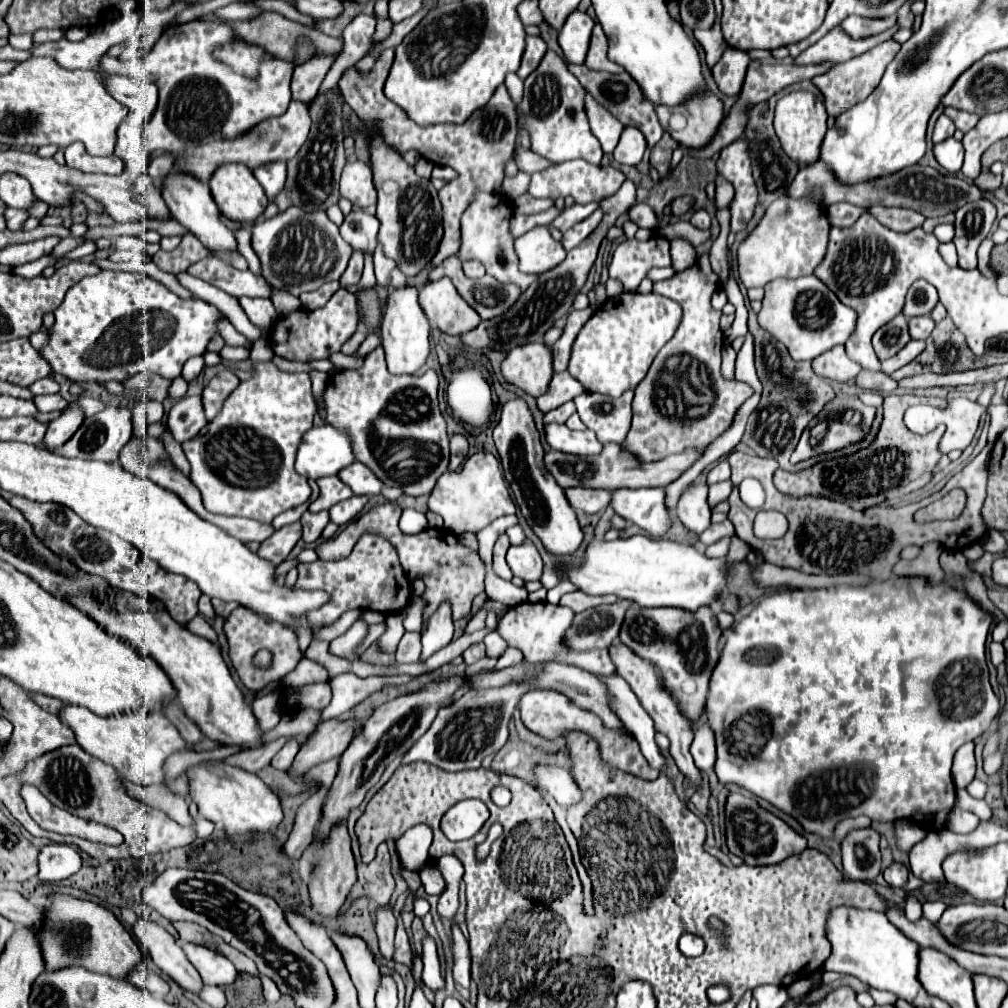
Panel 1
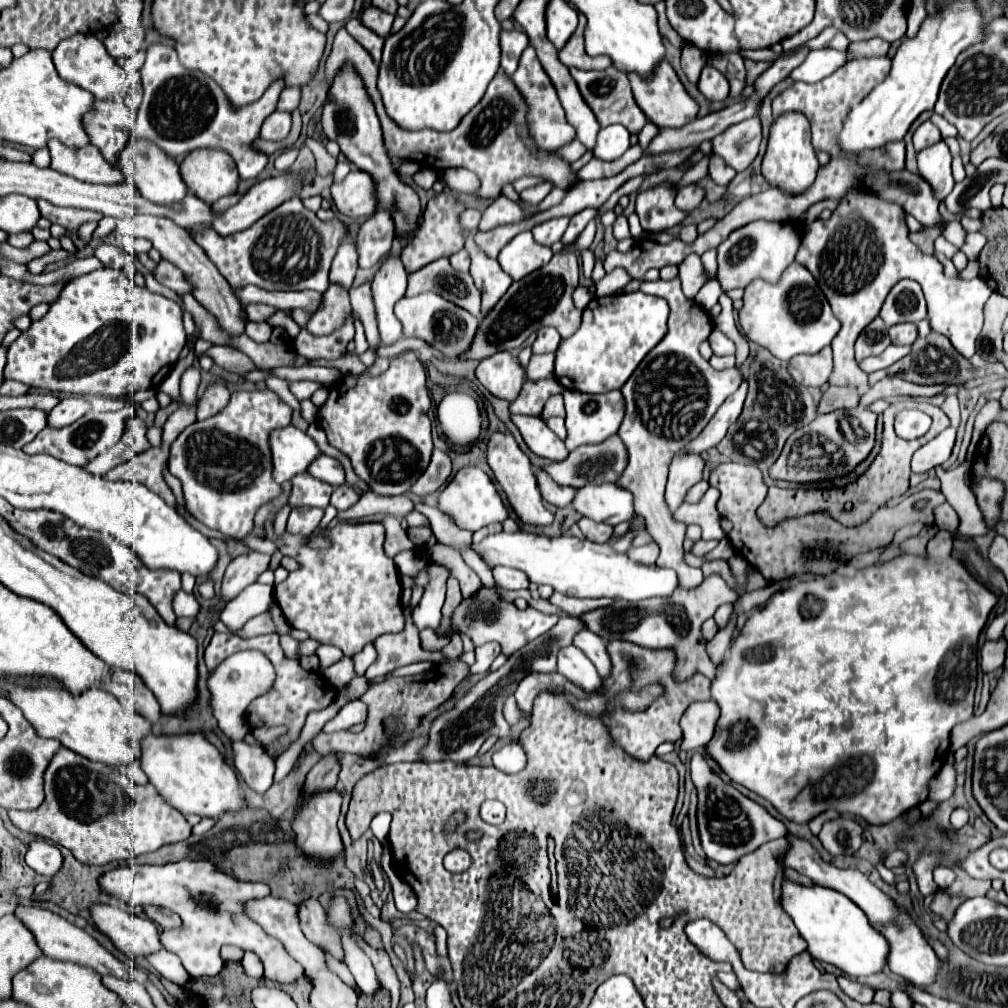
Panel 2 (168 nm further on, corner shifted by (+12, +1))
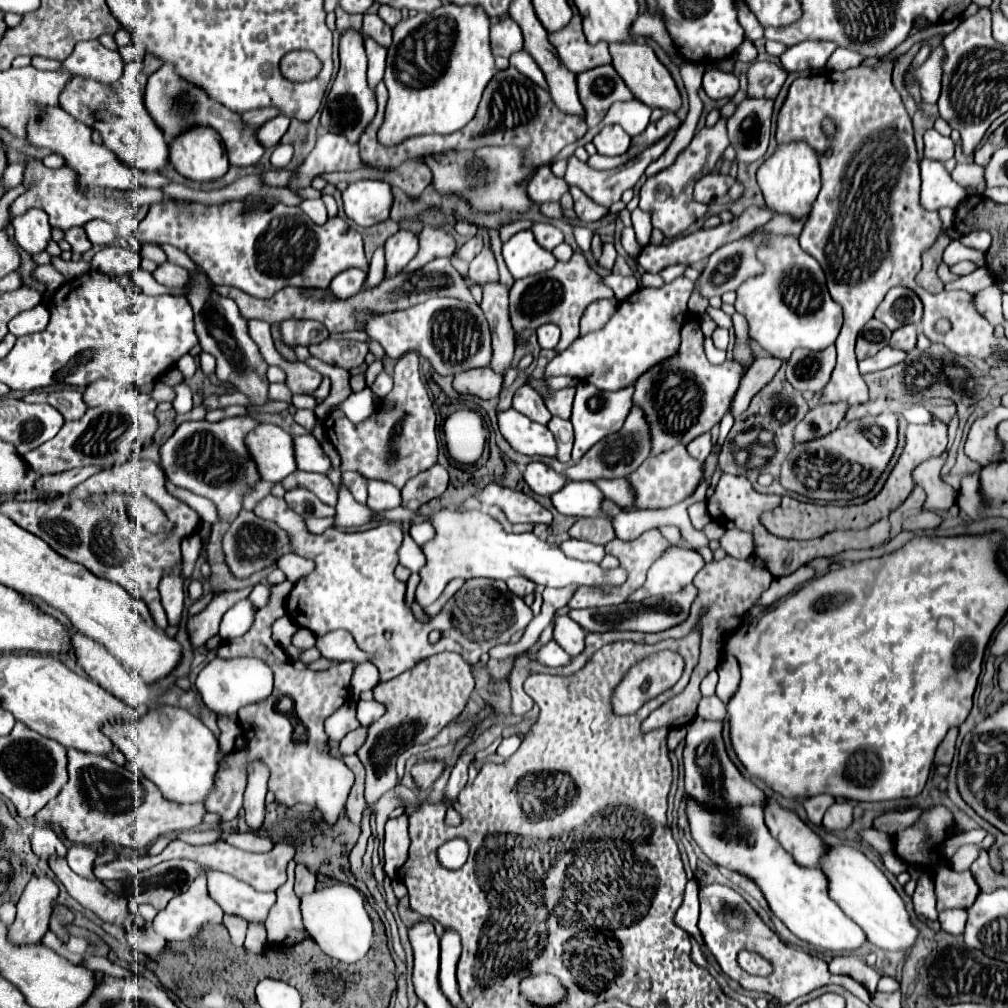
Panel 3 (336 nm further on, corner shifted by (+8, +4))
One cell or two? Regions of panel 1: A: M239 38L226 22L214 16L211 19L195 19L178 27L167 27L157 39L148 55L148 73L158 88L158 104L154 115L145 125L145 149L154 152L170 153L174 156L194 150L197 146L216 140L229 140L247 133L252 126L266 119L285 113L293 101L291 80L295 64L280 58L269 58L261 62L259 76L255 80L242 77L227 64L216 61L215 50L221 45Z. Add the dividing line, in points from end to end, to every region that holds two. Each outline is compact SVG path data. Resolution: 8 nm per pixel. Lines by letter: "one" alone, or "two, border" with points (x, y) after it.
A: one

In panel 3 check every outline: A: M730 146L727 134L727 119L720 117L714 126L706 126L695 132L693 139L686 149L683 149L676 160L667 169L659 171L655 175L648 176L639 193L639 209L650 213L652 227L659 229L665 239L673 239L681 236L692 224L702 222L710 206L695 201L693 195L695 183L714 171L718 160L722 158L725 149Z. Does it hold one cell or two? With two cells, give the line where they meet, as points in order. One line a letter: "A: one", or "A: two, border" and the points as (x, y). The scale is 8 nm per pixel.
A: one

